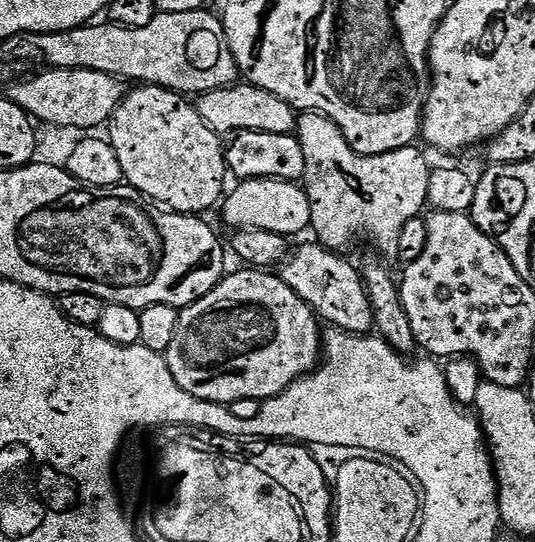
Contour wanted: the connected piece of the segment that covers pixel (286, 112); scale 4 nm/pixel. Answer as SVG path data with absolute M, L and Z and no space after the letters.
M234 83L200 94L196 98L199 119L211 131L218 135L232 135L243 131L267 131L271 135L287 135L297 127L298 110L291 108L279 95L271 95L271 91L263 91L263 87L255 87L248 83Z

